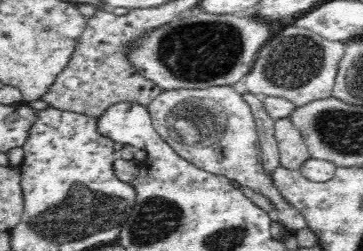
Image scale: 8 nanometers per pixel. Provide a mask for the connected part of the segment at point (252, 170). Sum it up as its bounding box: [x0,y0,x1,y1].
[147,86,308,235]

